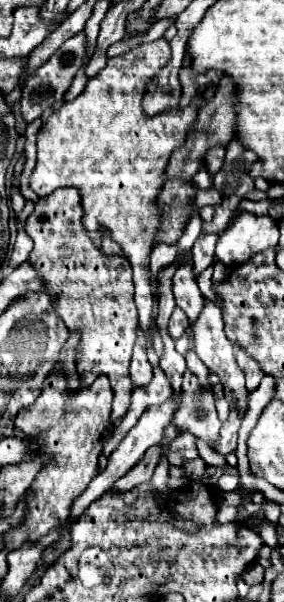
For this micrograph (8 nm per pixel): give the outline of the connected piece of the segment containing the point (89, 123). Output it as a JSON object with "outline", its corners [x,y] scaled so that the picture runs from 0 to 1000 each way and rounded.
{"outline":[[[567,61],[539,71],[489,75],[461,81],[440,91],[398,95],[377,101],[370,115],[356,115],[327,131],[306,135],[299,151],[264,161],[257,168],[236,168],[208,184],[180,188],[158,201],[158,208],[137,218],[130,231],[130,274],[109,287],[102,311],[137,324],[180,324],[208,311],[264,311],[285,324],[285,344],[292,344],[292,380],[313,390],[320,404],[335,410],[356,410],[363,387],[356,380],[377,380],[391,397],[412,400],[433,417],[461,427],[468,444],[468,470],[475,470],[475,507],[489,513],[489,540],[496,550],[518,556],[511,576],[532,573],[532,470],[525,470],[525,390],[539,390],[539,370],[553,370],[553,350],[539,350],[539,331],[553,327],[553,317],[567,317],[581,297],[567,297],[581,277],[595,274],[595,257],[609,254],[609,244],[630,244],[651,238],[651,224],[665,221],[665,211],[680,211],[680,198],[694,198],[694,178],[658,181],[609,181],[588,188],[567,188],[553,194],[518,194],[496,184],[496,164],[511,154],[518,138],[546,128],[546,121],[588,105],[588,68]]]}

